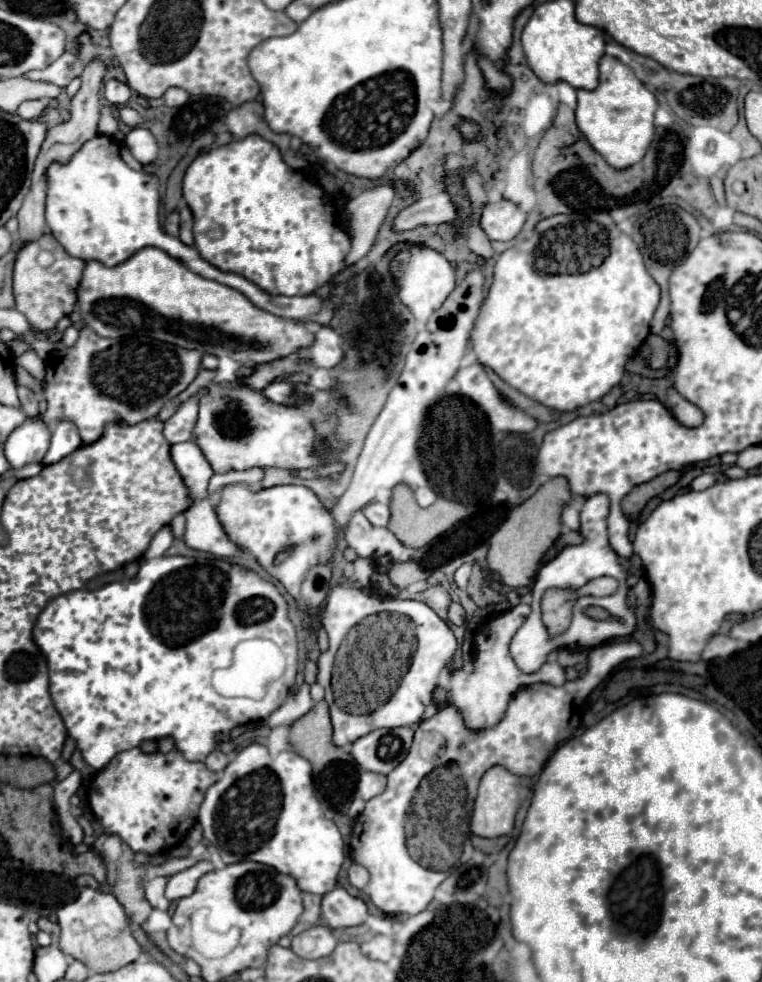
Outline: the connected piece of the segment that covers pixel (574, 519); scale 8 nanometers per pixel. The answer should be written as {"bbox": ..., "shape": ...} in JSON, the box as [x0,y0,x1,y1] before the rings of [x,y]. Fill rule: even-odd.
{"bbox":[561,504,579,530],"shape":[[[569,504],[569,506],[565,506],[563,508],[563,514],[561,514],[561,522],[563,522],[563,526],[565,528],[569,528],[569,530],[579,530],[579,512]]]}

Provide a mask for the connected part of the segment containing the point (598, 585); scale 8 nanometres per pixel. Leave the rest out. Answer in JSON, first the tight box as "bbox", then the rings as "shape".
{"bbox":[579,576,617,596],"shape":[[[603,576],[603,578],[595,578],[595,580],[589,580],[581,590],[579,594],[581,596],[609,596],[617,590],[617,580],[615,578],[609,578],[609,576]]]}

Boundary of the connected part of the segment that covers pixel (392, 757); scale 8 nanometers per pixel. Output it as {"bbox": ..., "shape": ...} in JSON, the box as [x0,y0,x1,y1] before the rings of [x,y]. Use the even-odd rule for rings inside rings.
{"bbox":[351,728,413,774],"shape":[[[379,728],[351,744],[351,756],[367,772],[389,774],[409,752],[413,728]]]}

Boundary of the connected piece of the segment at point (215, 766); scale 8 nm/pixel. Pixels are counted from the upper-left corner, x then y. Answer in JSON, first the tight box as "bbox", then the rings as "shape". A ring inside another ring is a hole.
{"bbox":[205,750,227,772],"shape":[[[215,750],[215,752],[211,752],[209,756],[207,756],[207,760],[205,760],[205,766],[207,768],[211,768],[213,772],[221,772],[225,766],[227,766],[227,756],[221,752],[221,750]]]}

